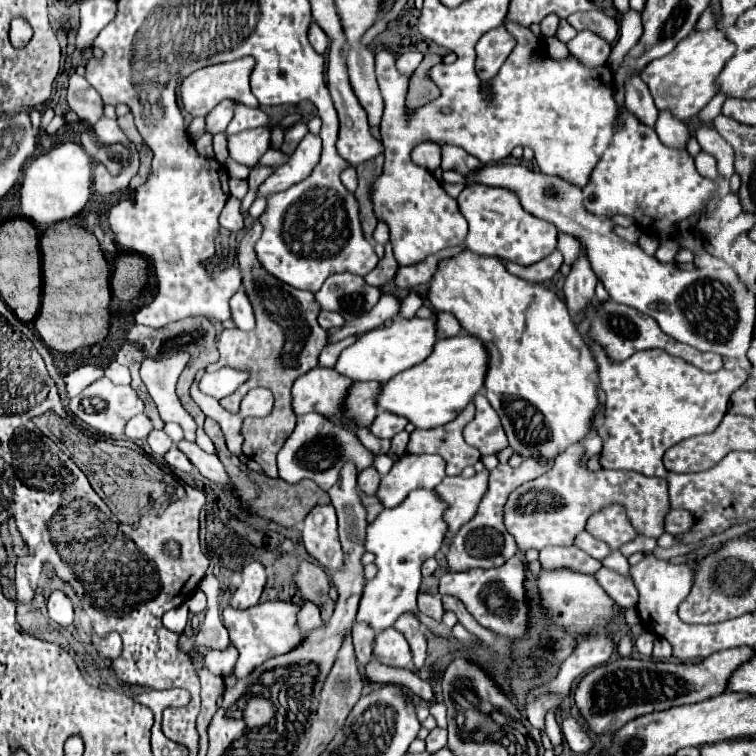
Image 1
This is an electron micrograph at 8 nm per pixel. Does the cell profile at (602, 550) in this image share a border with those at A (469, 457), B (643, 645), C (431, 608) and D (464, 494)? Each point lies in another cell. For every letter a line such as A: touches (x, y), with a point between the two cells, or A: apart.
A: apart
B: apart
C: apart
D: apart

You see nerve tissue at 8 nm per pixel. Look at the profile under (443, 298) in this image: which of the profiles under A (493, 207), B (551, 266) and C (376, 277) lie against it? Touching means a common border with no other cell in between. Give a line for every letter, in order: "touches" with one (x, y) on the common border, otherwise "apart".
A: touches (485, 254)
B: touches (520, 276)
C: apart

